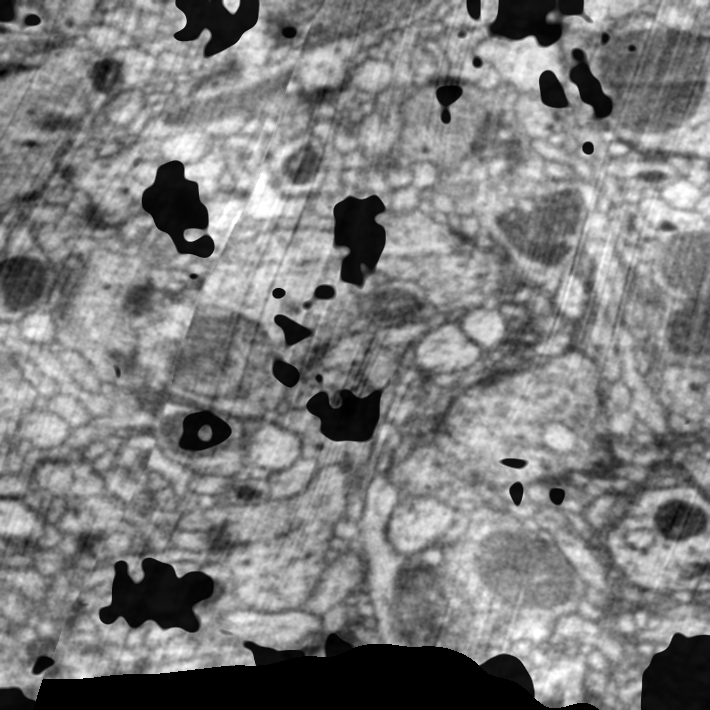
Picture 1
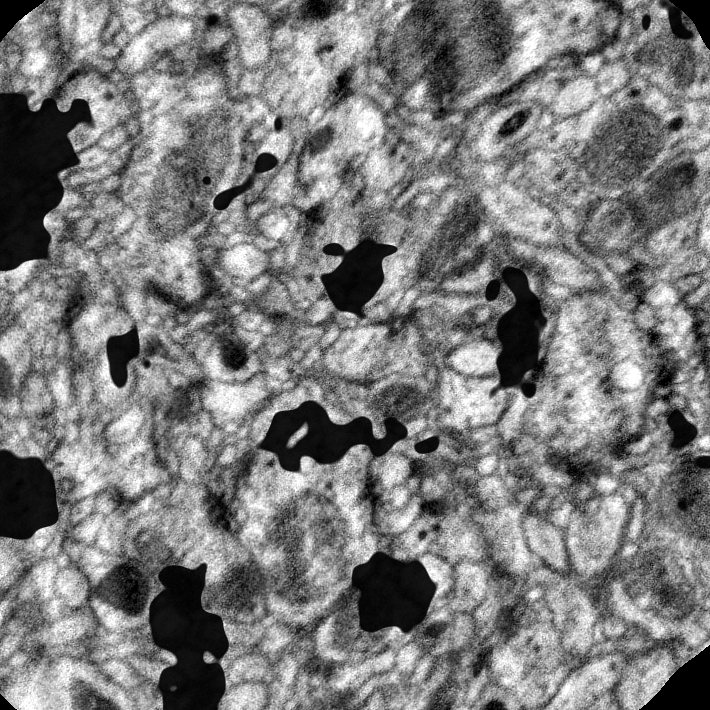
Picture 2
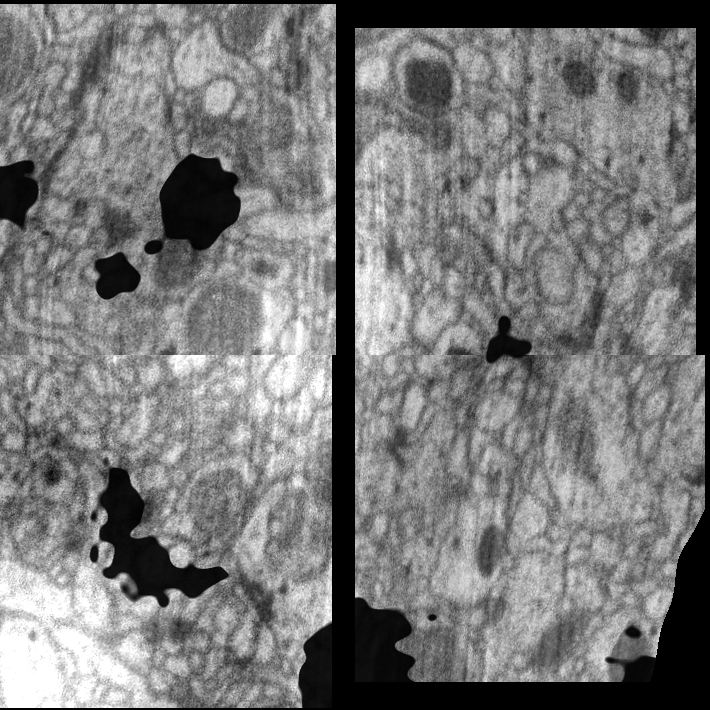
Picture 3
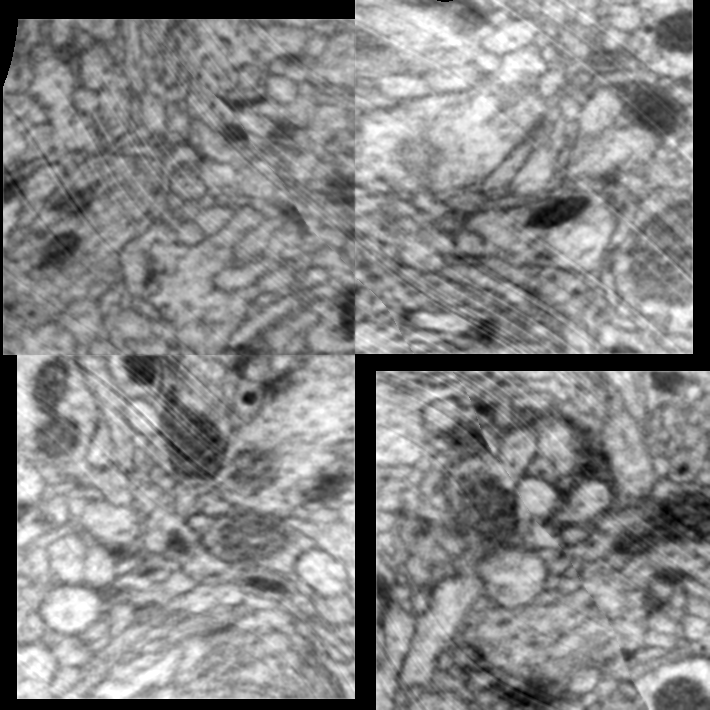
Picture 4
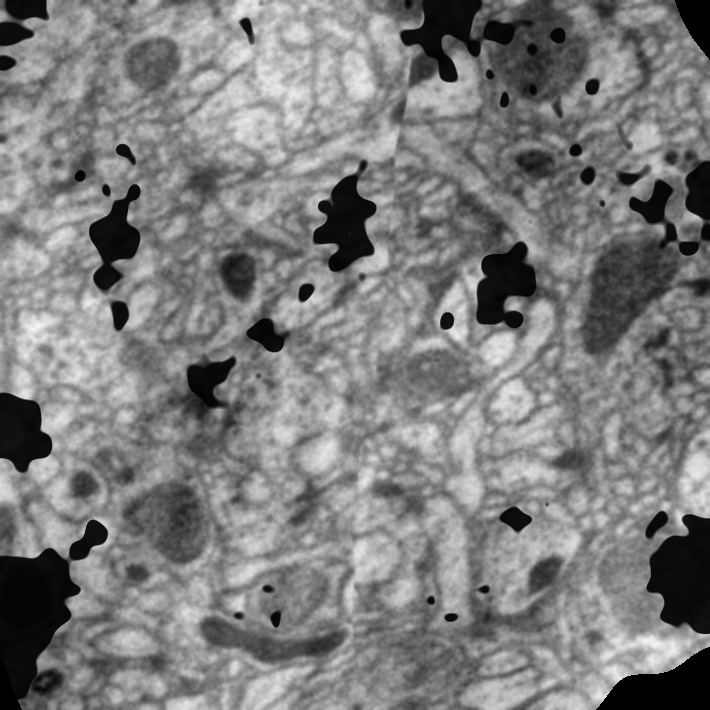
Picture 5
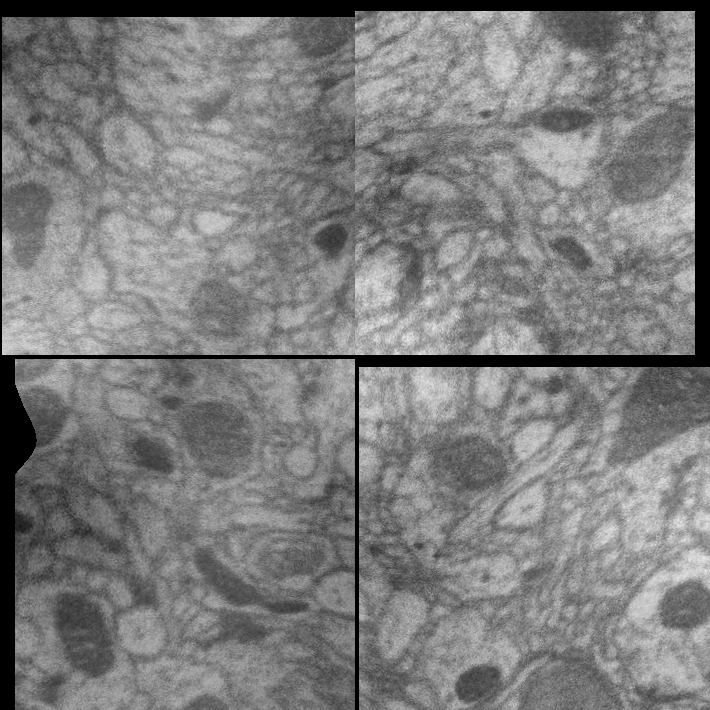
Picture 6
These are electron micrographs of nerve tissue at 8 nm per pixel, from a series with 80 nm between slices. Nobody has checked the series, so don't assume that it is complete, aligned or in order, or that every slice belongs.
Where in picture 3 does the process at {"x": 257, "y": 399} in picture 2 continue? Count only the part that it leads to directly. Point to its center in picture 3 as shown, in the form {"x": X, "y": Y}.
{"x": 438, "y": 309}

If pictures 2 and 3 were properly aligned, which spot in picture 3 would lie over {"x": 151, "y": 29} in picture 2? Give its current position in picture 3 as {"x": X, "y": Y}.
{"x": 673, "y": 545}

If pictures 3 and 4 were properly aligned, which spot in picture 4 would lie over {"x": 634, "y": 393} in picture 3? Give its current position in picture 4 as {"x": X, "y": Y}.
{"x": 383, "y": 112}

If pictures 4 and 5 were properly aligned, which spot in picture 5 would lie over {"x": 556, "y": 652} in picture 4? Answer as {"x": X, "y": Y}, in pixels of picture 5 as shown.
{"x": 578, "y": 441}

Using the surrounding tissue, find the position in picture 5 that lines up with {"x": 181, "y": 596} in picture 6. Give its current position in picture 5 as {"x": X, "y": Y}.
{"x": 224, "y": 672}

